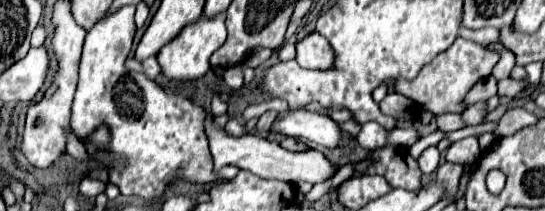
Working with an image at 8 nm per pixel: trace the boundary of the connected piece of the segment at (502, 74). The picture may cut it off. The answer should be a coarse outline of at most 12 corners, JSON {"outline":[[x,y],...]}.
{"outline":[[500,43],[486,46],[500,54],[492,75],[497,81],[510,75],[515,56]]}

